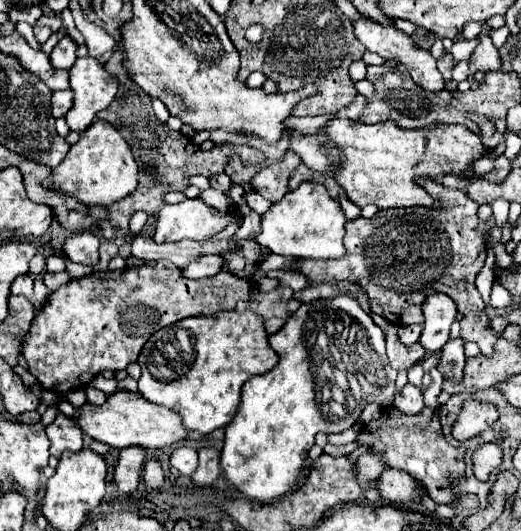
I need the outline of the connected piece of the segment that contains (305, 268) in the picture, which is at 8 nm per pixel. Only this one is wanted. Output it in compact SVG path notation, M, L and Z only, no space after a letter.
M423 181L423 187L439 201L437 207L381 209L373 219L347 221L345 229L345 259L337 261L301 261L301 273L309 285L335 283L341 279L357 281L369 295L371 309L395 325L423 323L423 303L431 293L449 295L459 313L467 317L467 327L461 331L465 341L477 337L487 325L483 299L475 287L475 275L485 261L485 241L479 235L477 203L461 189L445 187L439 181Z

